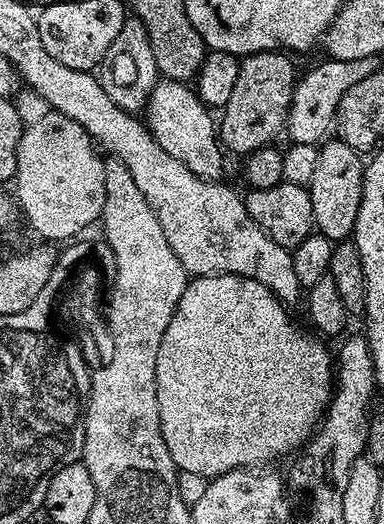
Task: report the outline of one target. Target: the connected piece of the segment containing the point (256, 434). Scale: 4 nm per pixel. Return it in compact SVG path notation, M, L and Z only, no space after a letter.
M202 274L194 277L185 285L183 296L179 300L177 310L171 316L171 324L167 324L167 332L163 332L163 344L159 344L159 360L155 360L155 384L159 400L159 424L163 432L163 440L167 444L167 452L176 464L178 471L199 472L206 480L217 478L232 470L261 468L264 462L273 462L284 454L292 455L300 451L317 429L335 389L335 358L324 346L326 343L312 333L304 334L289 319L286 303L276 298L259 280L244 278L238 274Z

